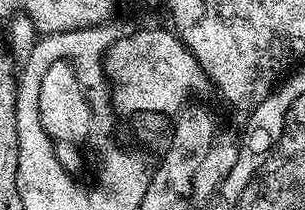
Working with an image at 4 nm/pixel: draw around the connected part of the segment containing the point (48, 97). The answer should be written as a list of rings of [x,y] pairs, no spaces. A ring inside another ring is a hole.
[[[68,60],[55,61],[41,79],[38,111],[45,132],[53,142],[56,159],[65,170],[74,174],[81,165],[77,143],[87,141],[92,130],[92,108],[80,87]]]

